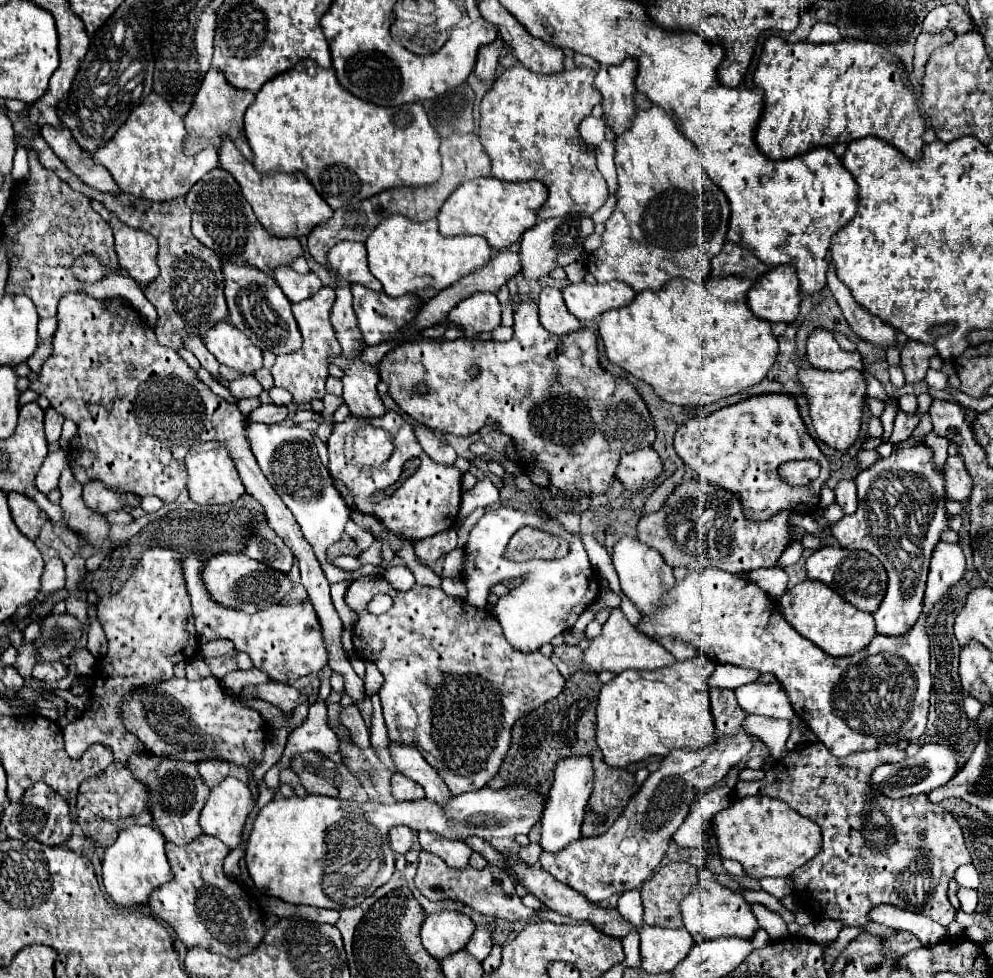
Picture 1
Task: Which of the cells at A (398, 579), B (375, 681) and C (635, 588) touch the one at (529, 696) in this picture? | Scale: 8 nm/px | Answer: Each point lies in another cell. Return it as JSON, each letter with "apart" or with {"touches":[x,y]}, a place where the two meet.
{"A":{"touches":[396,588]},"B":{"touches":[379,672]},"C":"apart"}

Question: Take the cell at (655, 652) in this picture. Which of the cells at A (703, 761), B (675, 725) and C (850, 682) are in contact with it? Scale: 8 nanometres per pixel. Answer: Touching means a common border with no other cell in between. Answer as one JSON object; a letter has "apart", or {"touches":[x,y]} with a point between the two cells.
{"A":"apart","B":{"touches":[647,669]},"C":{"touches":[646,635]}}

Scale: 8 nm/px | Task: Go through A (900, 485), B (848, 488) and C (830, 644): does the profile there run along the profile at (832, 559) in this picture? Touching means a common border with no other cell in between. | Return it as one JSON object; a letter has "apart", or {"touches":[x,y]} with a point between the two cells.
{"A":{"touches":[881,564]},"B":"apart","C":{"touches":[840,595]}}

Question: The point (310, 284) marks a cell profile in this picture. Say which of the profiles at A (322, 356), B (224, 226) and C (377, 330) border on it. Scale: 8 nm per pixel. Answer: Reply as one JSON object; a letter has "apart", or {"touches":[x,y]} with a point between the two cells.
{"A":{"touches":[306,298]},"B":{"touches":[280,266]},"C":"apart"}

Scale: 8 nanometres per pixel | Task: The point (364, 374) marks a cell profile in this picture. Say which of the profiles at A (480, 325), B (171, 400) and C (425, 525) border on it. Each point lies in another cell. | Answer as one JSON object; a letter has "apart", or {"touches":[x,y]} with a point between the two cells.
{"A":"apart","B":"apart","C":{"touches":[368,417]}}

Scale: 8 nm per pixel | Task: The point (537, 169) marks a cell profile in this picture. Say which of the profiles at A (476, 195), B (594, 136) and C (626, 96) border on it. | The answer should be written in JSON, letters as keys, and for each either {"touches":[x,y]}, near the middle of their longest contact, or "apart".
{"A":{"touches":[528,180]},"B":{"touches":[581,135]},"C":{"touches":[597,87]}}

